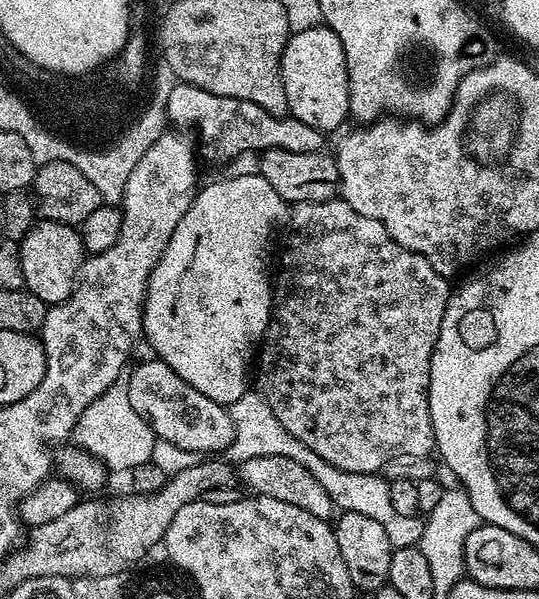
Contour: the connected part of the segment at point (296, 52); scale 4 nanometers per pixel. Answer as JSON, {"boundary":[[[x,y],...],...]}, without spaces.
{"boundary":[[[324,26],[292,33],[281,55],[283,90],[287,90],[289,112],[299,122],[329,134],[349,116],[349,75],[343,46],[333,31]]]}

